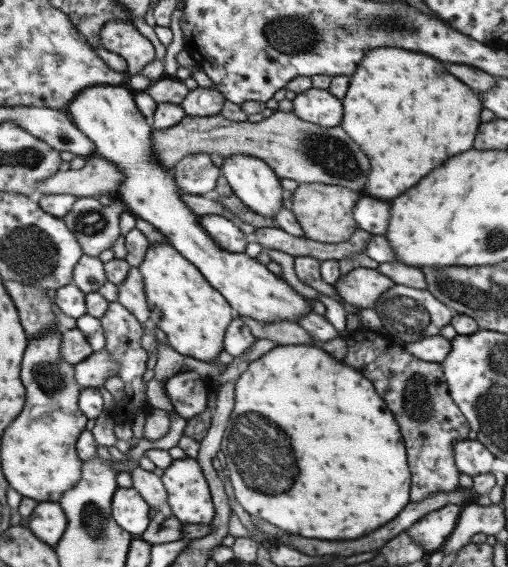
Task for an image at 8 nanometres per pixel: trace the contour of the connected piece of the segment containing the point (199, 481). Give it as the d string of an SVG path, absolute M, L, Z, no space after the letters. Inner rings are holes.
M191 457L173 459L172 463L164 468L164 473L160 477L167 491L168 505L183 525L211 524L211 520L215 516L215 507L213 507L213 501L211 500L208 480L197 459Z

